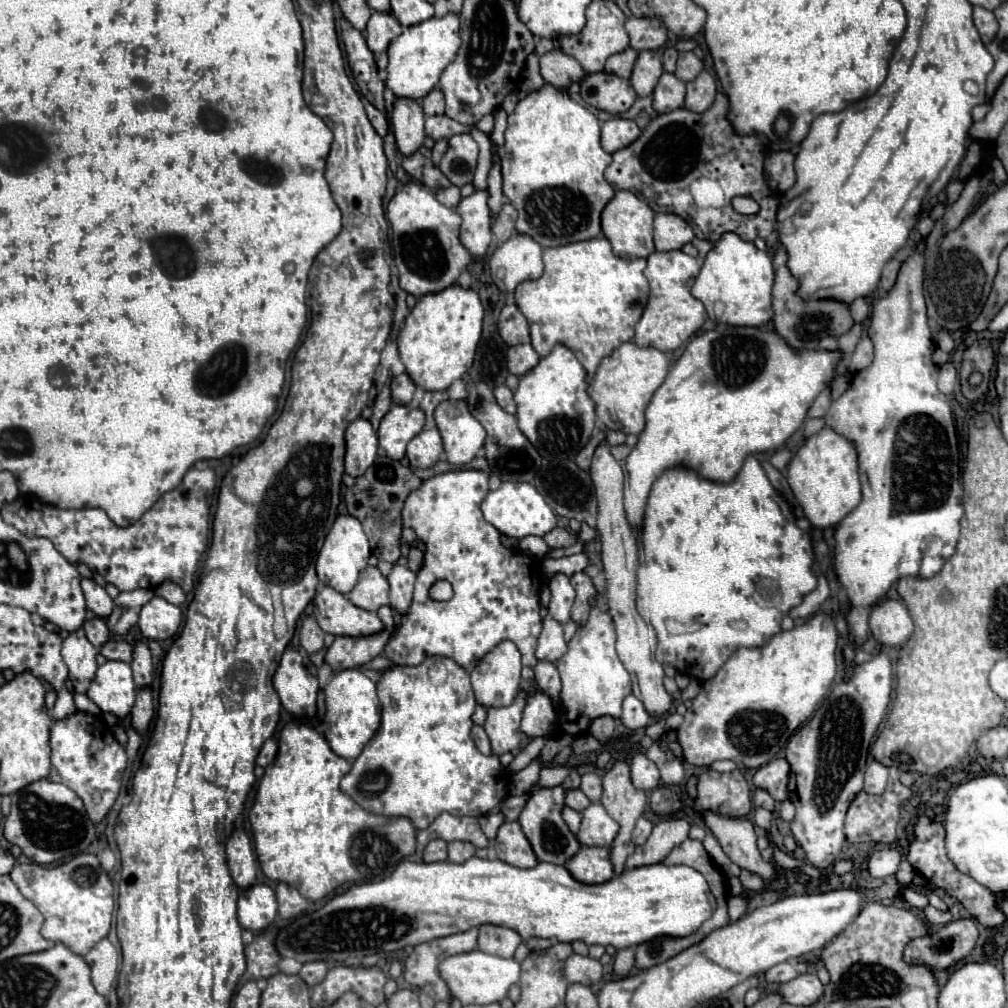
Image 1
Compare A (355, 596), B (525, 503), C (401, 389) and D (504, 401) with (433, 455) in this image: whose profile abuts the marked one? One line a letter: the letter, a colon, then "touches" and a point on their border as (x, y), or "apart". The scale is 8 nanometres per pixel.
A: apart
B: apart
C: apart
D: apart

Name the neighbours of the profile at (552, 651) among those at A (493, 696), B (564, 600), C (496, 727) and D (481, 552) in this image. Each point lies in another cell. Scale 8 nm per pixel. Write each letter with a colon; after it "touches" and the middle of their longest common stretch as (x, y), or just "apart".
A: apart
B: touches (555, 619)
C: apart
D: touches (537, 641)

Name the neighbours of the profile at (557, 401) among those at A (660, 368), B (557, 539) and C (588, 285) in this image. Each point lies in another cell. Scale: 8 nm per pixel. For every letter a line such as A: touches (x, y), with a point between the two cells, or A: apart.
A: touches (593, 400)
B: apart
C: touches (573, 352)

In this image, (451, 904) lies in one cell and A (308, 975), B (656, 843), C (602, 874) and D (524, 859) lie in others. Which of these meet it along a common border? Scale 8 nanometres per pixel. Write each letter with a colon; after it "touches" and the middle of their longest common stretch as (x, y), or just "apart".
A: touches (318, 960)
B: touches (643, 865)
C: touches (587, 882)
D: touches (513, 865)

